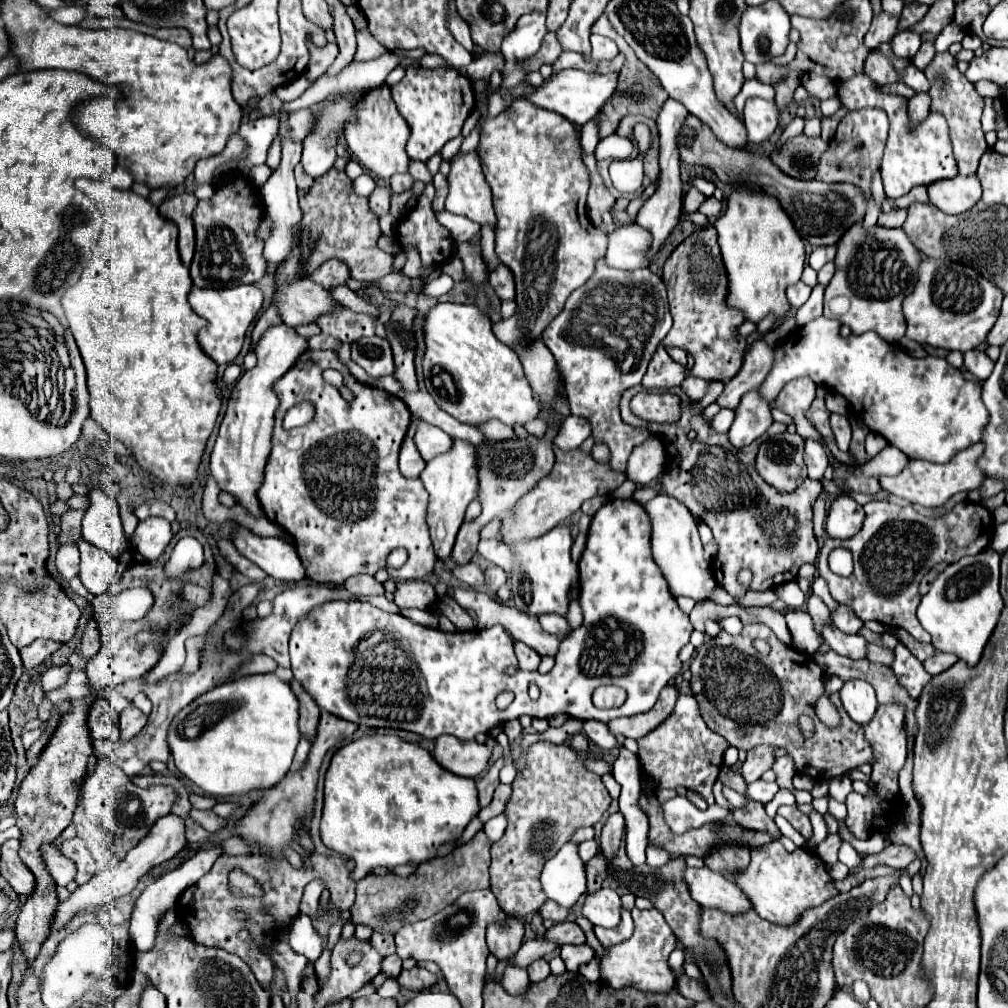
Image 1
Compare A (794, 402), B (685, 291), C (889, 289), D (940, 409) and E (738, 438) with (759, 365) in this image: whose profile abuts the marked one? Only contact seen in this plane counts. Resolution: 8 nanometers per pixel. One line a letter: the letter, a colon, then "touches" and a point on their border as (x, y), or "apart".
A: apart
B: touches (740, 367)
C: apart
D: touches (770, 369)
E: touches (745, 394)

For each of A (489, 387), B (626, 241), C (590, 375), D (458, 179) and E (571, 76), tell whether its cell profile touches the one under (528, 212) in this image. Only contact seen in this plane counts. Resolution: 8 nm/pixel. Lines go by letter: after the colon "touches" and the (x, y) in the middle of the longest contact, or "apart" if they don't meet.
A: touches (499, 340)
B: touches (606, 247)
C: touches (569, 296)
D: touches (488, 186)
E: touches (550, 110)

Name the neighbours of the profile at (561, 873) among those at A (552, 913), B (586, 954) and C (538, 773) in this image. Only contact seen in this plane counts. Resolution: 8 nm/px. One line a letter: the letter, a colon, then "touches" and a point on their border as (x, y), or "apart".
A: touches (557, 904)
B: apart
C: touches (543, 866)

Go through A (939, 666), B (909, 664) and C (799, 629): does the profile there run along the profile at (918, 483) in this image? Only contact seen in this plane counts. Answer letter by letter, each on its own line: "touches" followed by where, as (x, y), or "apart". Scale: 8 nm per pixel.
A: apart
B: apart
C: apart

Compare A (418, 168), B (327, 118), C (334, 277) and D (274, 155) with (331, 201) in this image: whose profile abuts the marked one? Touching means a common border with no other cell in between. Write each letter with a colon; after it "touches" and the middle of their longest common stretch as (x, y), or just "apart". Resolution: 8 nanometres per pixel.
A: apart
B: touches (324, 174)
C: touches (331, 258)
D: apart

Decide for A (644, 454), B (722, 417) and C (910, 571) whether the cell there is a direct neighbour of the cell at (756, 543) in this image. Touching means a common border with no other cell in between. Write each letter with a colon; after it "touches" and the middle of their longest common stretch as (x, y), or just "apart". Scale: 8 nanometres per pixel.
A: touches (665, 455)
B: touches (716, 430)
C: touches (817, 552)

